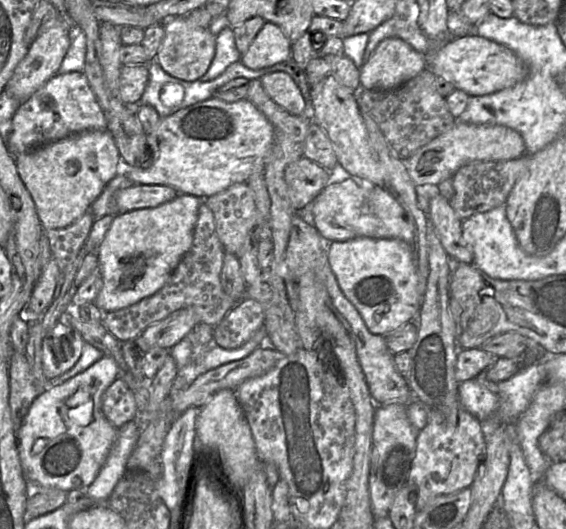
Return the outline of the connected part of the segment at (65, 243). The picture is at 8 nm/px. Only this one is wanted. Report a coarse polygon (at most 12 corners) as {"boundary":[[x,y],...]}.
{"boundary":[[89,209],[45,231],[61,276],[76,259],[95,218]]}

